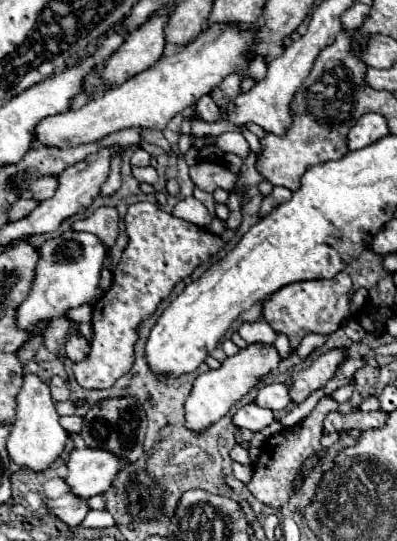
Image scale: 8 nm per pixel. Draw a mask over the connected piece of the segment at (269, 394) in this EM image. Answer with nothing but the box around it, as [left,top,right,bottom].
[257,383,291,409]

